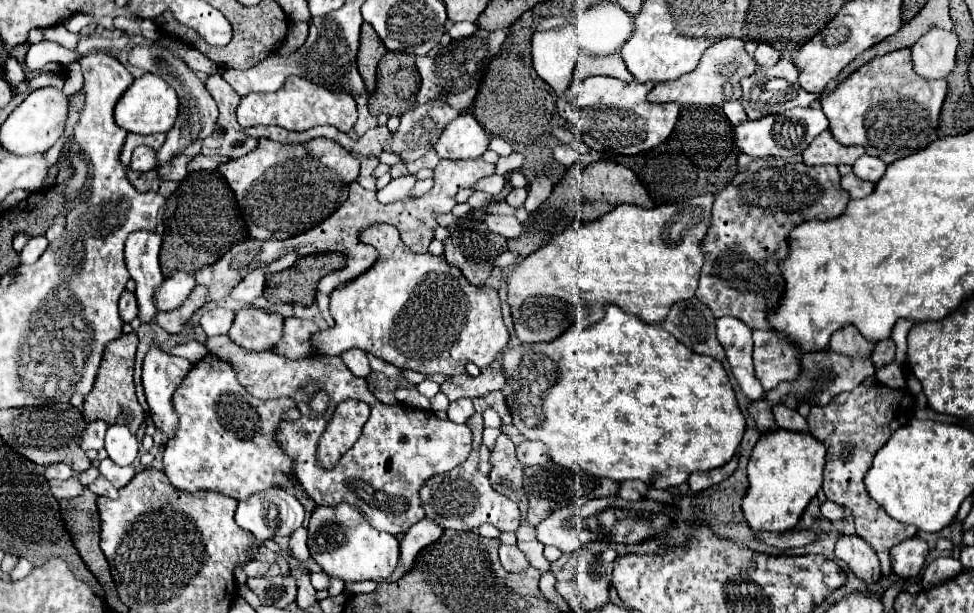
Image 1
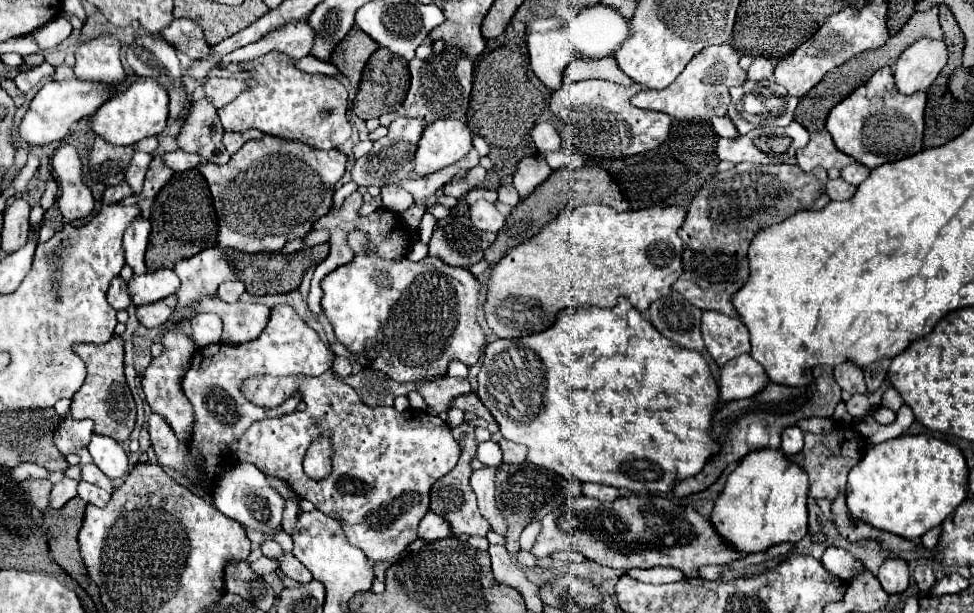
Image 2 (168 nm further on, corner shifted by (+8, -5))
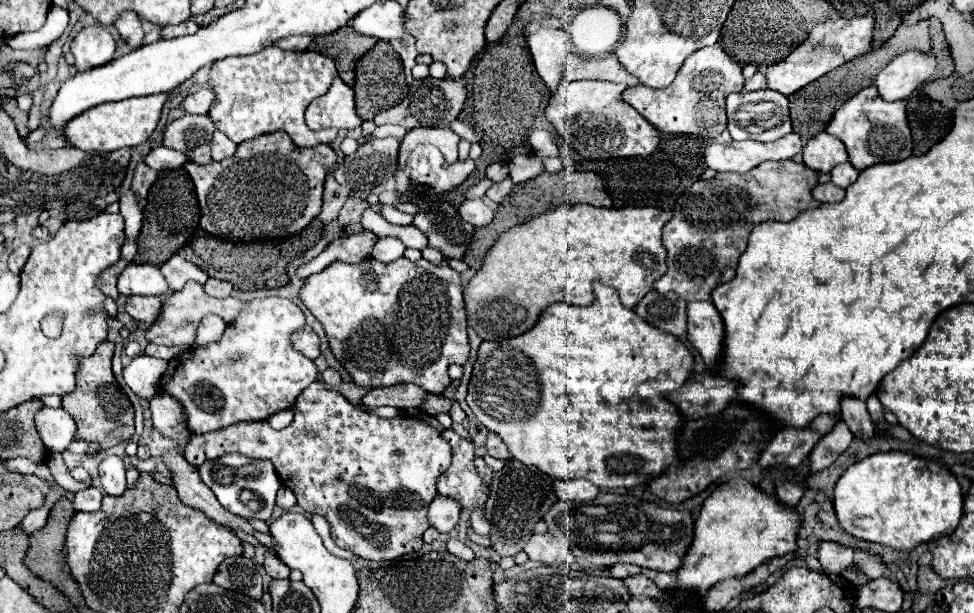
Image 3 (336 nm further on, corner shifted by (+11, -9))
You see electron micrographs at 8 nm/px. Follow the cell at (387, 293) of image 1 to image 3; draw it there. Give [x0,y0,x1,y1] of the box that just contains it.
[300,257,470,395]

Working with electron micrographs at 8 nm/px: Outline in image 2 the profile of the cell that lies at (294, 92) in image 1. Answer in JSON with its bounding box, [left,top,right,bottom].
[219,51,351,149]

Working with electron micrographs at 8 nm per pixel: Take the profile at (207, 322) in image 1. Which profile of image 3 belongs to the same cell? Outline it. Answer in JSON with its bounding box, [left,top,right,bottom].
[194,315,226,347]

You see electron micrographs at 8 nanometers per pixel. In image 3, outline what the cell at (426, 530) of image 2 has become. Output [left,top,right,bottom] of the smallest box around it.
[428,493,462,533]

